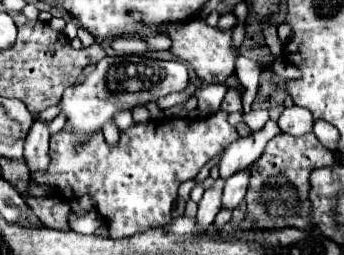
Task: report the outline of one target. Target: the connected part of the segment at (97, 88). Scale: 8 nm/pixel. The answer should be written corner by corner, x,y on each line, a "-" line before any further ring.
138,55
104,57
82,71
78,81
64,91
58,105
68,115
68,125
76,131
80,139
84,139
86,135
100,131
104,123
112,121
116,111
132,109
148,101
158,101
172,91
184,91
186,81
186,65
180,61
158,61

